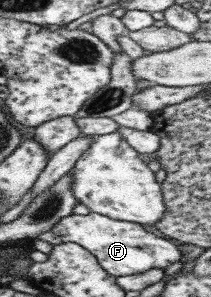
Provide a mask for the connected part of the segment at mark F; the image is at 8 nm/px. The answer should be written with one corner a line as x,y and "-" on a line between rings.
96,213
87,215
68,215
59,218
50,230
38,234
36,240
44,240
51,245
65,242
73,242
85,248
97,260
97,263
114,277
126,276
138,272
144,272
151,268
165,268
178,262
181,250
170,239
156,237
142,229
136,223
112,220
111,218

